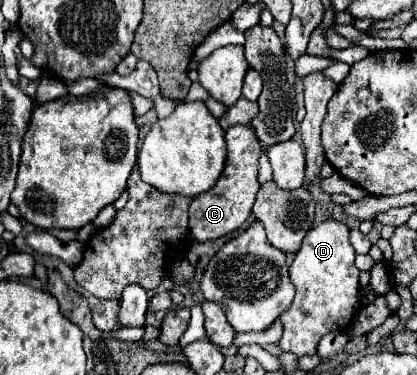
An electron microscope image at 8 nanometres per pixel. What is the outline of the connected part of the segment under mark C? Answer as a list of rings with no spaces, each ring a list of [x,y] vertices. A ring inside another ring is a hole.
[[[249,125],[229,127],[225,133],[225,143],[229,153],[227,153],[227,163],[225,163],[225,171],[221,173],[221,179],[209,191],[193,197],[189,205],[189,233],[195,241],[201,241],[201,243],[213,241],[237,231],[251,215],[251,207],[255,203],[255,195],[259,189],[257,161],[261,153],[261,143],[255,137],[253,127]]]

